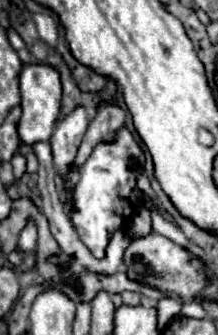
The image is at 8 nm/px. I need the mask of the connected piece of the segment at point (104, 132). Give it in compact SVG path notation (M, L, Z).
M101 105L93 123L89 125L79 153L73 161L73 171L79 171L81 165L87 161L87 157L91 155L93 147L97 147L97 143L109 143L109 139L117 137L117 131L125 125L125 111L115 107L115 105Z

